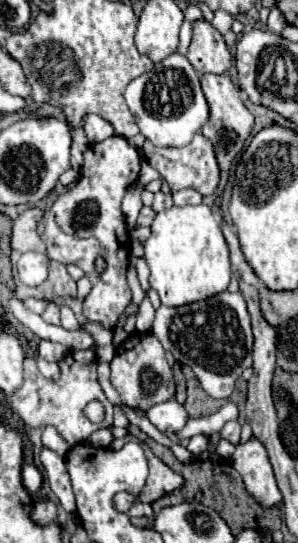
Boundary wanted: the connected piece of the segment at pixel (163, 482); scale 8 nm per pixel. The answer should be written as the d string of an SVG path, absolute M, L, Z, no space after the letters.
M143 442L143 450L145 450L145 456L149 460L149 476L147 476L145 488L139 496L141 502L153 502L153 500L183 486L183 482L185 482L183 476L173 472L163 460L159 460L145 442Z

